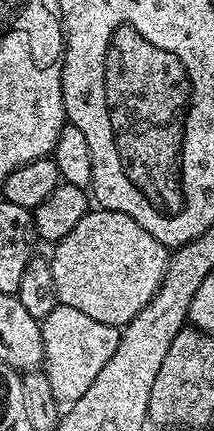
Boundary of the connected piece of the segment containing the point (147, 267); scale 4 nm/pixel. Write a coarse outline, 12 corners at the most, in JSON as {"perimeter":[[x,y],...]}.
{"perimeter":[[92,208],[49,253],[53,287],[97,323],[148,305],[168,250]]}

